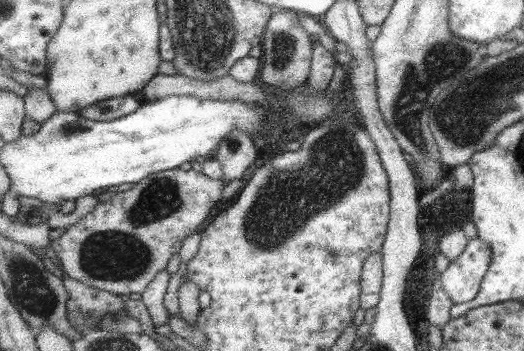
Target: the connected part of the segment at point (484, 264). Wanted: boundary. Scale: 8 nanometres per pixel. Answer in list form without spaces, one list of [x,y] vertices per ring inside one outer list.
[[[477,236],[469,241],[461,256],[449,262],[448,269],[440,274],[440,282],[453,304],[476,298],[491,257],[490,245]]]

